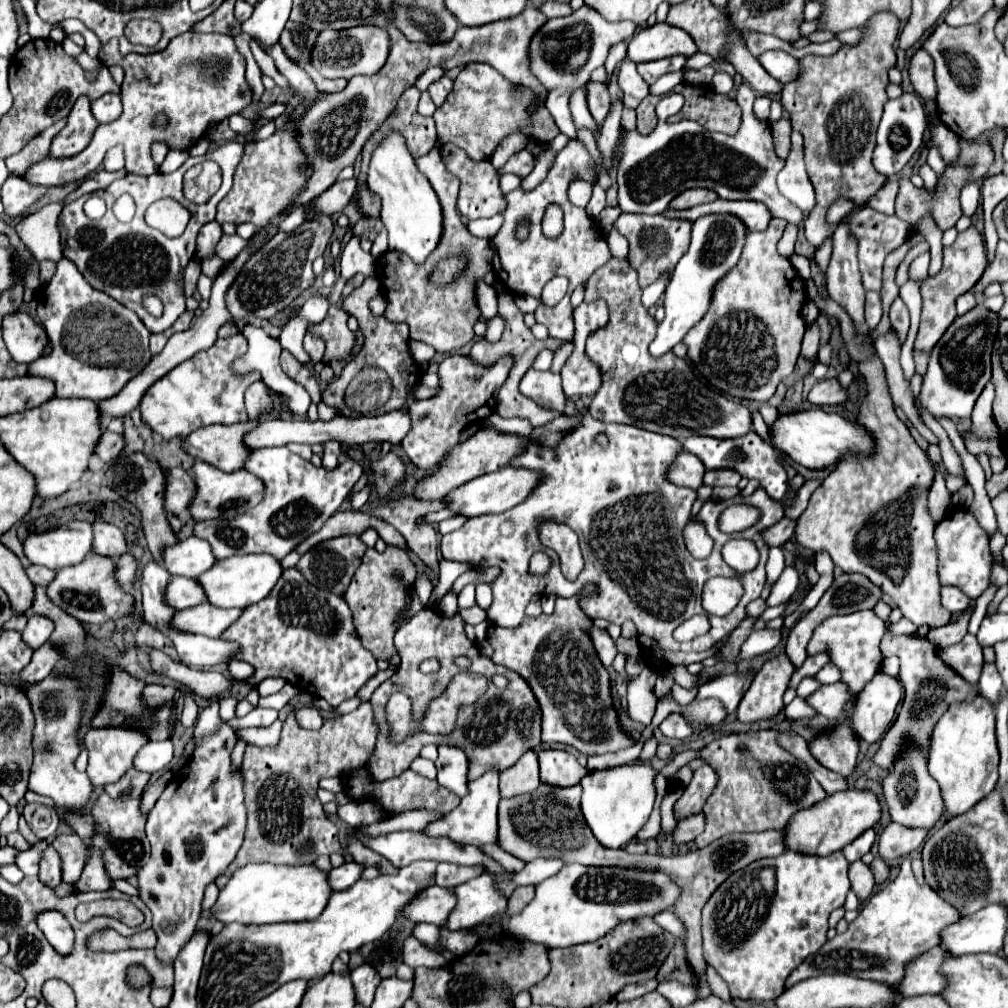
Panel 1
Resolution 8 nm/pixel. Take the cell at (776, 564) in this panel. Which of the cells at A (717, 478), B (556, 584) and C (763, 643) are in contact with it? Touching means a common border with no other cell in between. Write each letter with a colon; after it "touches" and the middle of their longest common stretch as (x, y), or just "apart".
A: apart
B: touches (765, 572)
C: apart

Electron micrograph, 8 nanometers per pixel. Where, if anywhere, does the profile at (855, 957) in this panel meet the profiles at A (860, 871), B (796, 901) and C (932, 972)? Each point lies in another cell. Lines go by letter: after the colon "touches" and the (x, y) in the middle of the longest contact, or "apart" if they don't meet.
A: touches (869, 897)
B: touches (802, 962)
C: touches (913, 959)

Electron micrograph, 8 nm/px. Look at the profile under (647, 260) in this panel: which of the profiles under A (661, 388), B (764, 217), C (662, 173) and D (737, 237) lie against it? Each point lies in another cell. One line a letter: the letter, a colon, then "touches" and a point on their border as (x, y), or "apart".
A: touches (636, 273)
B: touches (677, 218)
C: touches (643, 213)
D: touches (685, 251)

